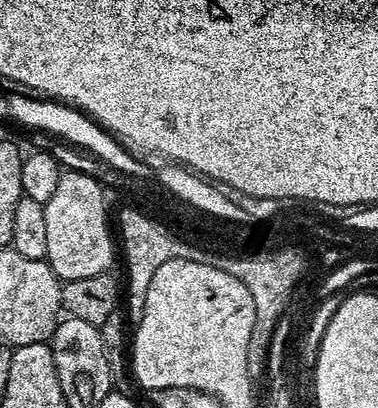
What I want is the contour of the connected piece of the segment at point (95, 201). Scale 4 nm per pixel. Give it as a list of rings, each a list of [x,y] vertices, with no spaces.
[[[64,171],[58,179],[58,188],[44,205],[46,215],[46,260],[61,282],[87,279],[89,275],[109,272],[112,266],[114,233],[108,230],[108,205],[104,202],[105,186],[88,174]]]

